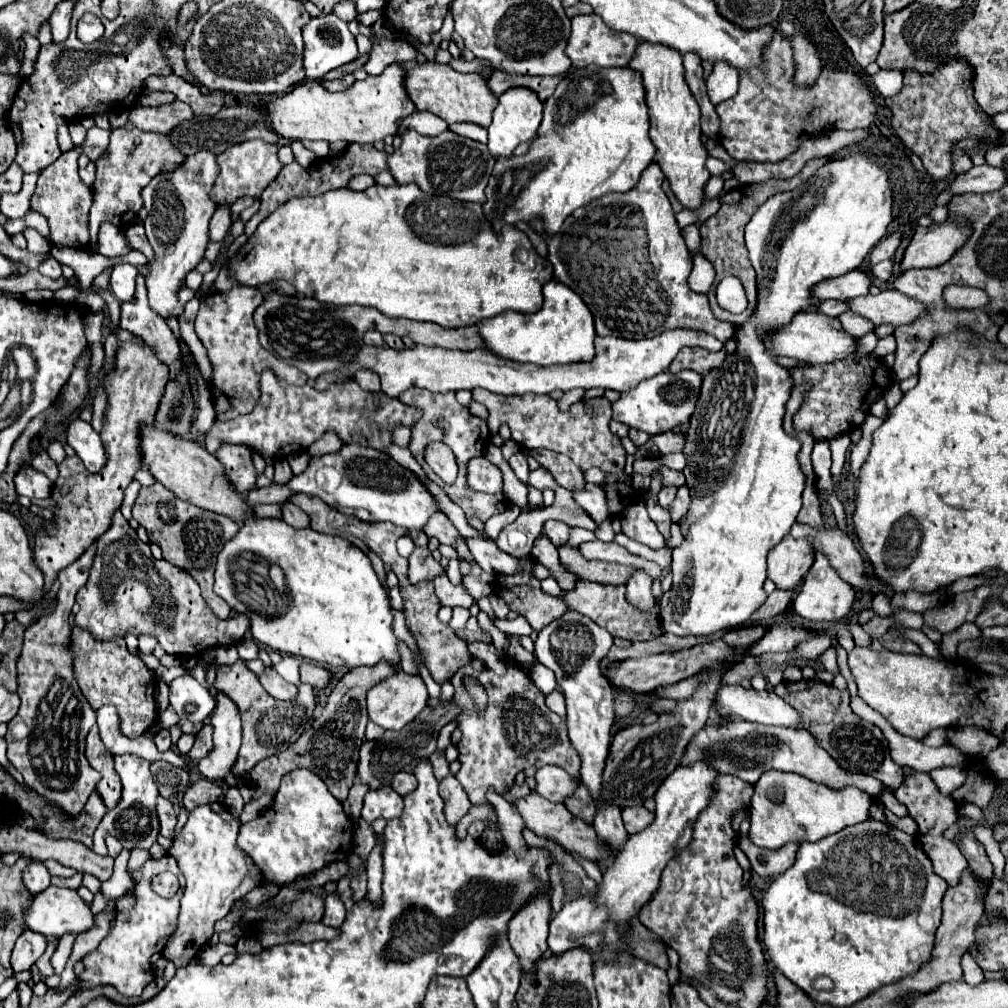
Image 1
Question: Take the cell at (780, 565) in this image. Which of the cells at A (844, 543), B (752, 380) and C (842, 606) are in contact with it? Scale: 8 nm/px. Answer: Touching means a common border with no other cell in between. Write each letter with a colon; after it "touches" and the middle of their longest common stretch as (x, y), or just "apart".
A: touches (796, 537)
B: touches (769, 551)
C: touches (810, 567)

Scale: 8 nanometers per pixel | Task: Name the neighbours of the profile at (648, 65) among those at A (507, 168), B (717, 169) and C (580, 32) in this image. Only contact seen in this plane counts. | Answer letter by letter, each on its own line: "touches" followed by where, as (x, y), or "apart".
A: touches (647, 108)
B: touches (705, 167)
C: touches (633, 52)

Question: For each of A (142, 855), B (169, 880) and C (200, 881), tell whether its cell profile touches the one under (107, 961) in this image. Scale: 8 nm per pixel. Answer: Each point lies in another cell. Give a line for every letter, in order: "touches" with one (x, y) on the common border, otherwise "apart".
A: touches (139, 866)
B: touches (163, 872)
C: touches (175, 924)

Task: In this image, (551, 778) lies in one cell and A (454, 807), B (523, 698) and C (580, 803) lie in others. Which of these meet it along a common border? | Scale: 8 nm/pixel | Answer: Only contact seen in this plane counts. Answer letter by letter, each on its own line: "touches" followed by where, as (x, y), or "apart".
A: apart
B: touches (562, 770)
C: touches (571, 794)

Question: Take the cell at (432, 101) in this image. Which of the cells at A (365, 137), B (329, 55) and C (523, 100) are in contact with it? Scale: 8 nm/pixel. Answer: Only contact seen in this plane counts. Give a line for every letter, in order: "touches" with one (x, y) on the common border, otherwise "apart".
A: touches (405, 86)
B: apart
C: touches (492, 113)

